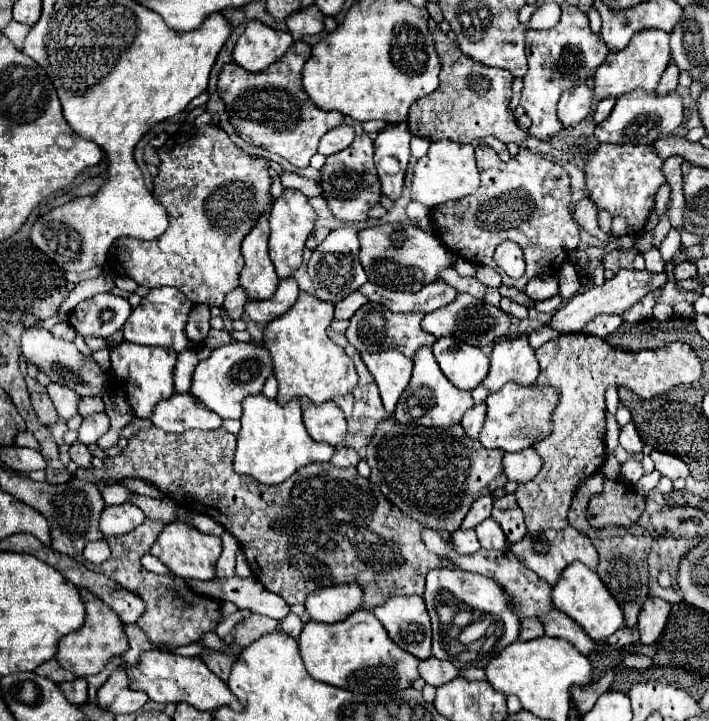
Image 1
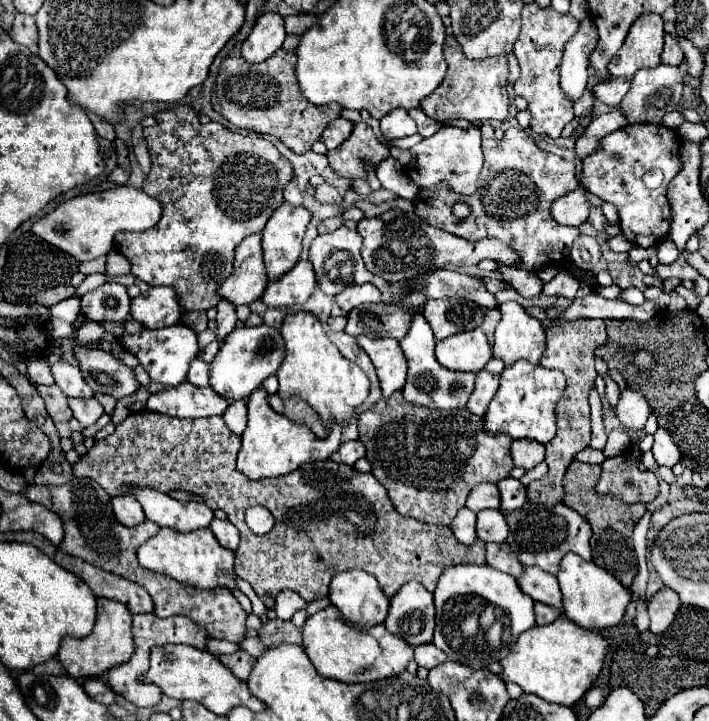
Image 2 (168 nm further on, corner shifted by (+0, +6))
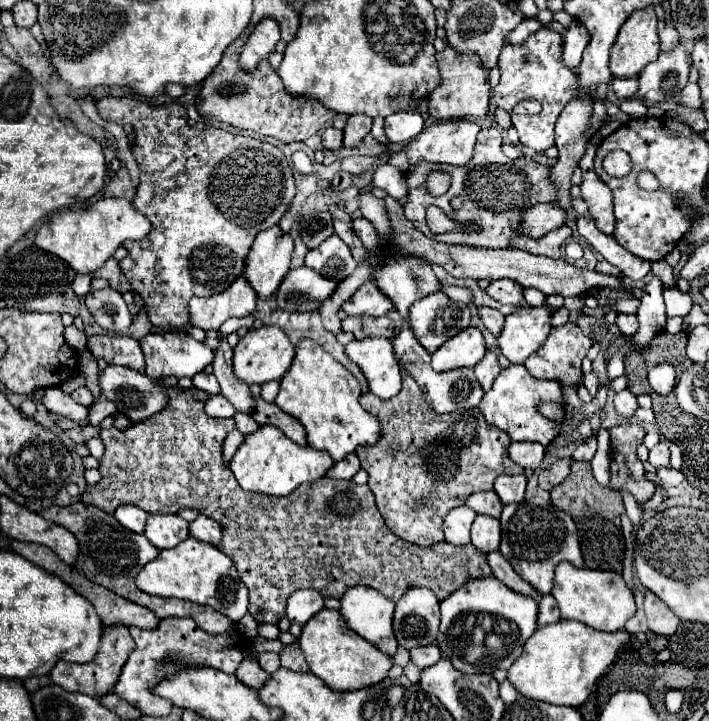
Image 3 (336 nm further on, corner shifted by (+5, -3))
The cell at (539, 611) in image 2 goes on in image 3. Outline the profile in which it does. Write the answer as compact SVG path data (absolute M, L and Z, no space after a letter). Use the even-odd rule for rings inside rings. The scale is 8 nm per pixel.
M544 594L540 598L540 616L538 616L538 624L546 626L546 624L554 624L560 620L560 610L556 606L556 600L552 594Z

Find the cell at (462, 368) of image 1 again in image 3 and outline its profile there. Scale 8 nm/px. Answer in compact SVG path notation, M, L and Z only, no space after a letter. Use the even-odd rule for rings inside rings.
M466 328L452 340L446 340L432 354L432 368L436 372L446 372L454 368L472 368L482 360L486 352L484 336L478 328Z

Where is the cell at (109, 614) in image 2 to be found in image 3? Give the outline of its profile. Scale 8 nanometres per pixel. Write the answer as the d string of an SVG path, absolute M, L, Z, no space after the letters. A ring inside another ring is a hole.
M118 624L116 628L104 628L100 650L98 650L98 654L96 654L96 658L92 662L88 662L88 664L72 664L72 662L60 660L54 666L50 678L52 678L54 684L62 686L68 692L82 692L82 694L88 694L88 696L94 696L94 698L106 696L106 694L110 694L114 690L116 680L122 674L122 666L126 664L126 660L128 660L132 650L134 650L134 640L132 640L132 636L130 636L126 626Z

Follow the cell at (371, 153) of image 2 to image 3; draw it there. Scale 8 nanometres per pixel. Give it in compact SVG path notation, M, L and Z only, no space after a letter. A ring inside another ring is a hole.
M366 114L348 116L346 126L344 126L344 146L348 148L356 146L370 132L370 126L372 126L372 118Z

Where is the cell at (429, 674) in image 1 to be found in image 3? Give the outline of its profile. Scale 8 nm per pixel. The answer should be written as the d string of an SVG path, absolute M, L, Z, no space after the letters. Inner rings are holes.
M436 644L432 646L420 646L420 648L412 648L410 650L410 660L418 666L418 668L428 668L432 664L436 664L442 658L442 652Z

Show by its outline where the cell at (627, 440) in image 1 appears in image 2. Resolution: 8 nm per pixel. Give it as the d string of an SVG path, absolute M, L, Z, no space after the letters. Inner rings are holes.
M625 389L621 393L621 399L615 407L615 413L617 413L617 419L621 421L621 425L629 431L641 431L651 415L651 407L647 405L645 397L637 391L631 391L631 389Z

